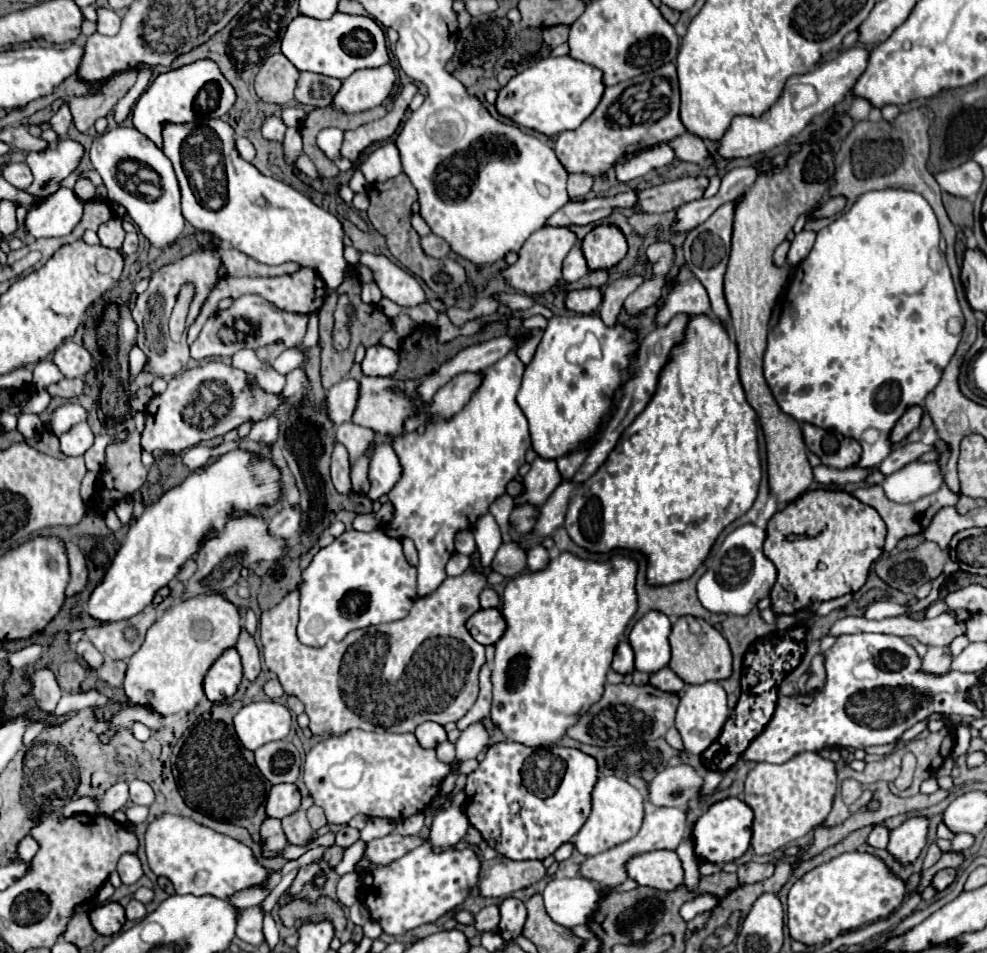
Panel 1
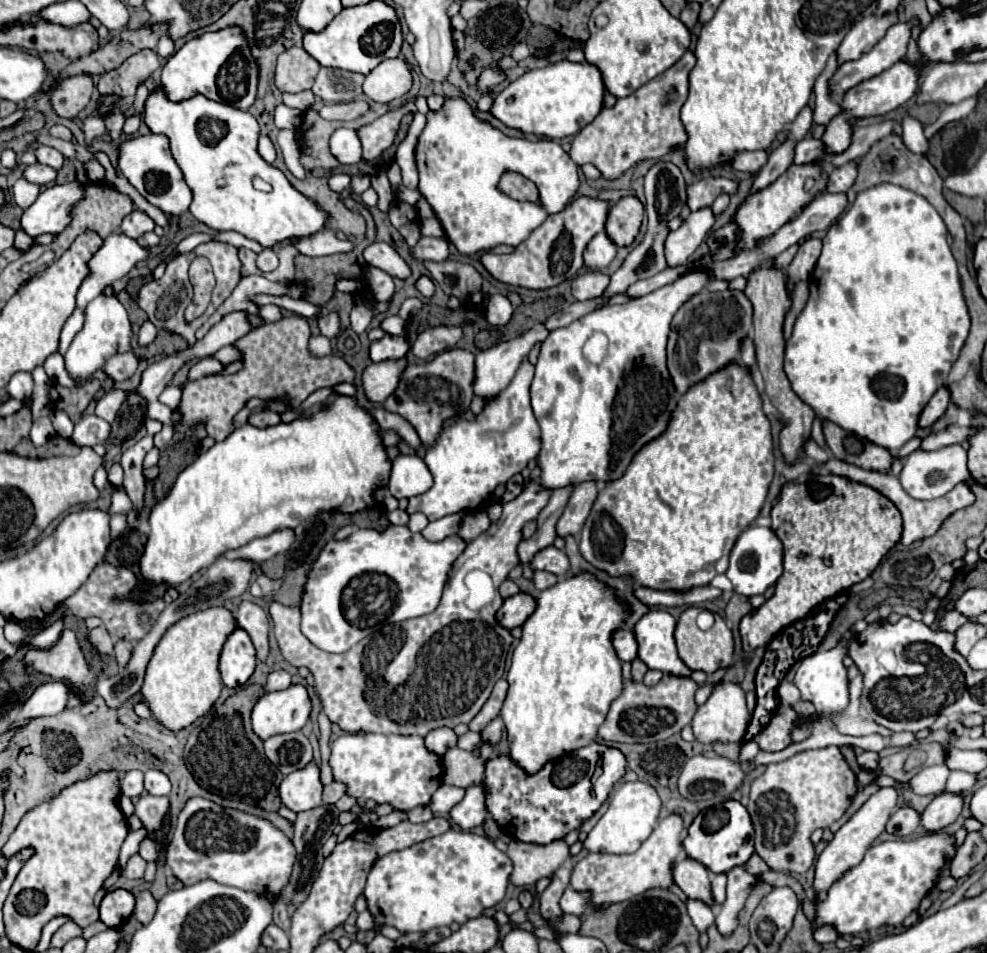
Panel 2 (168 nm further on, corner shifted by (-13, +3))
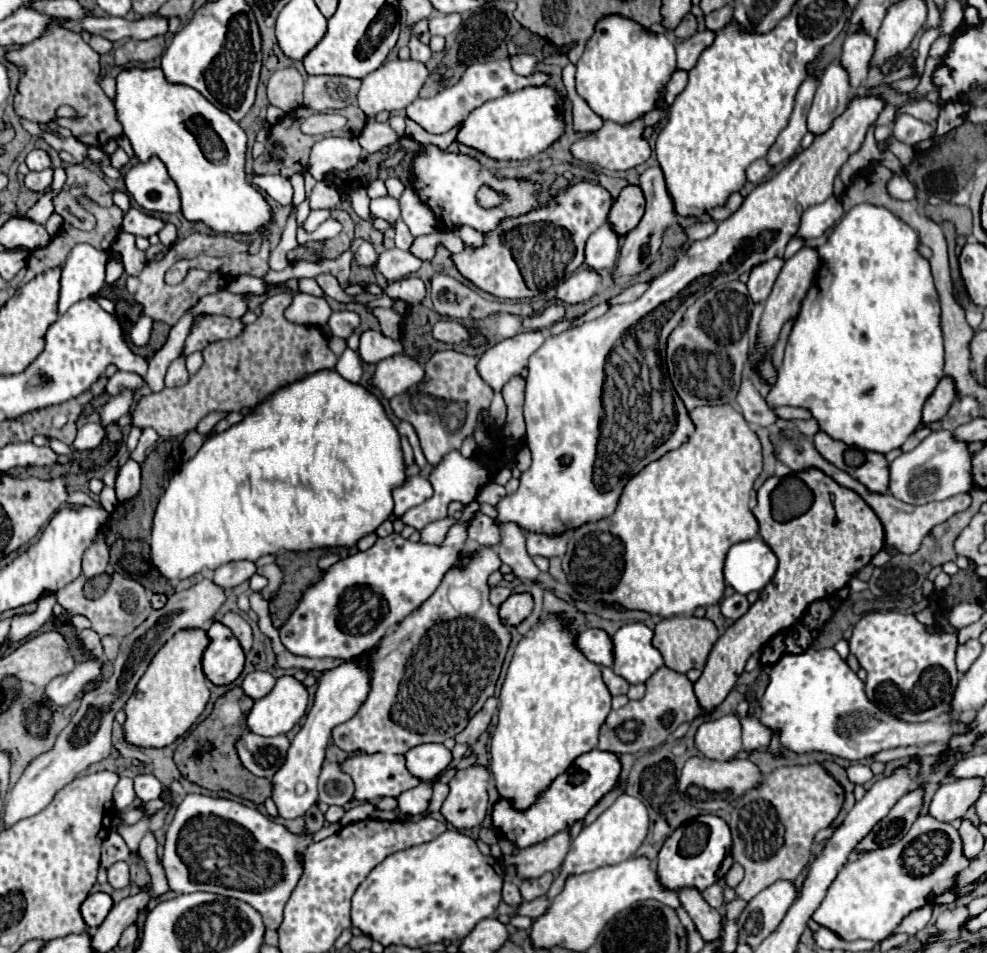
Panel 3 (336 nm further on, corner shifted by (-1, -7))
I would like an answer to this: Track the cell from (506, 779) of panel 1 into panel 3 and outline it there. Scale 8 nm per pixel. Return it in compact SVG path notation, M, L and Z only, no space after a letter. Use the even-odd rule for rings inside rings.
M591 750L587 754L581 754L573 760L573 764L559 774L547 790L543 790L537 800L527 810L517 810L511 800L499 798L493 804L491 810L491 822L497 834L509 842L513 842L517 848L527 848L533 844L539 844L553 834L569 828L571 824L585 818L585 814L615 786L621 772L621 764L615 754Z

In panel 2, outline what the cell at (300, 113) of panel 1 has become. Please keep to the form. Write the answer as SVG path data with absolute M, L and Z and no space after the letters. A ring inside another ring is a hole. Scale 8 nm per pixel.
M279 104L275 108L275 126L281 128L289 128L289 130L297 130L301 126L301 112L287 108L285 104Z

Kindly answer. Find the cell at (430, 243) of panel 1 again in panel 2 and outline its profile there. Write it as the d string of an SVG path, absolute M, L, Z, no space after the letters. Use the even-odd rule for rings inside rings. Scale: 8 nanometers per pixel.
M421 236L419 242L409 250L409 254L411 254L411 258L415 258L419 262L427 262L427 260L441 262L441 260L447 260L447 256L449 256L447 240Z

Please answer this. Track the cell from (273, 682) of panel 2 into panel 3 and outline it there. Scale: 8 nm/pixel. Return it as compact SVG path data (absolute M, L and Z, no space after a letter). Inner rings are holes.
M251 672L245 676L243 680L243 690L249 698L259 700L263 696L267 696L275 686L275 678L269 672Z

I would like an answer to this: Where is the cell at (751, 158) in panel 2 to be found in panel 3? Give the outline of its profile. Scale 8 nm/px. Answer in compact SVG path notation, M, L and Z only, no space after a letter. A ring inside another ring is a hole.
M759 158L759 160L755 160L753 164L749 164L749 168L747 168L745 174L747 174L747 180L749 180L749 182L759 184L769 172L771 172L771 168L769 168L767 160L765 160L765 158Z

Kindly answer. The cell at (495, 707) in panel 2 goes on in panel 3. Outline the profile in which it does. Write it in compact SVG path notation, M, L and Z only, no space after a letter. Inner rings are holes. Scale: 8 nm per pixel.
M489 698L489 700L485 702L485 706L469 720L467 728L455 736L455 740L457 740L459 744L467 744L467 746L473 744L473 742L487 730L489 722L491 722L491 718L493 718L493 714L495 714L495 710L497 710L497 698Z

